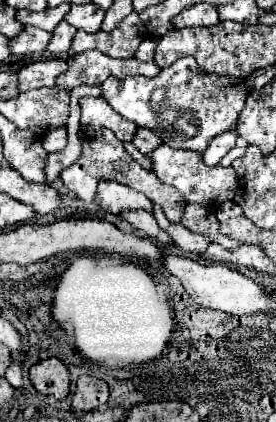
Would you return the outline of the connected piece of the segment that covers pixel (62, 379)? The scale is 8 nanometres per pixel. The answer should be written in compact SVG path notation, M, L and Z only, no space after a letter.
M57 357L37 361L29 369L29 377L33 387L43 395L53 395L57 399L69 395L69 371Z

